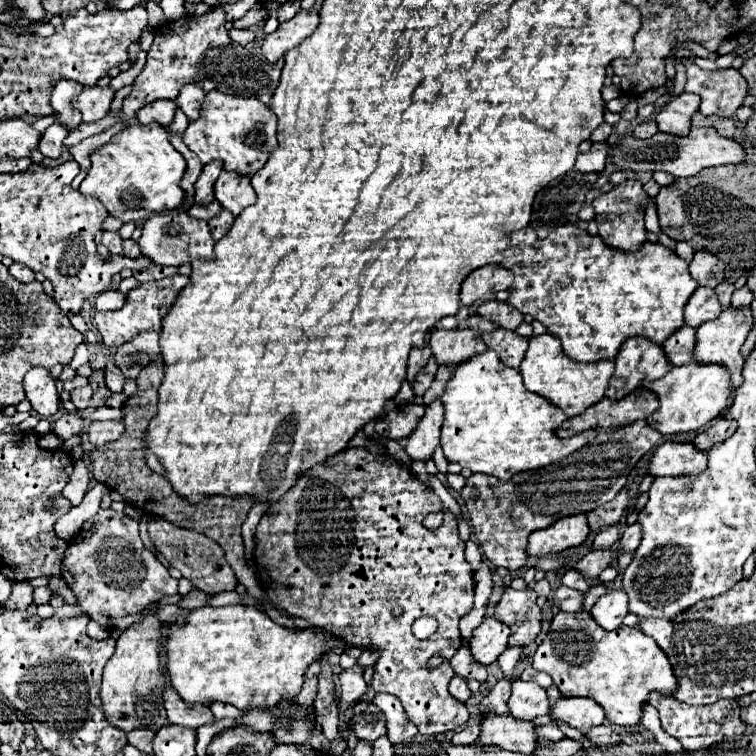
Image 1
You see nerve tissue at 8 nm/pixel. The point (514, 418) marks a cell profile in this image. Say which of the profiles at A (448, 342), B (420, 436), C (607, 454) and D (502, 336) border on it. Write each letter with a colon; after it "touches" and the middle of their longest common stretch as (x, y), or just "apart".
A: touches (467, 359)
B: touches (442, 419)
C: touches (561, 459)
D: touches (501, 359)

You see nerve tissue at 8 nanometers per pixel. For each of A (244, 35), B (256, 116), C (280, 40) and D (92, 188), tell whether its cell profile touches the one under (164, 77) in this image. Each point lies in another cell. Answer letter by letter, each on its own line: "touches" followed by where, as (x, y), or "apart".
A: touches (229, 36)
B: touches (239, 95)
C: touches (268, 60)
D: touches (101, 145)

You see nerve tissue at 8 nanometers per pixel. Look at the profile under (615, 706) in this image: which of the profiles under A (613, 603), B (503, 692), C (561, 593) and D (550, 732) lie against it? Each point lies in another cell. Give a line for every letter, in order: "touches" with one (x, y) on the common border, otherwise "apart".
A: touches (603, 627)
B: apart
C: touches (570, 611)
D: apart

